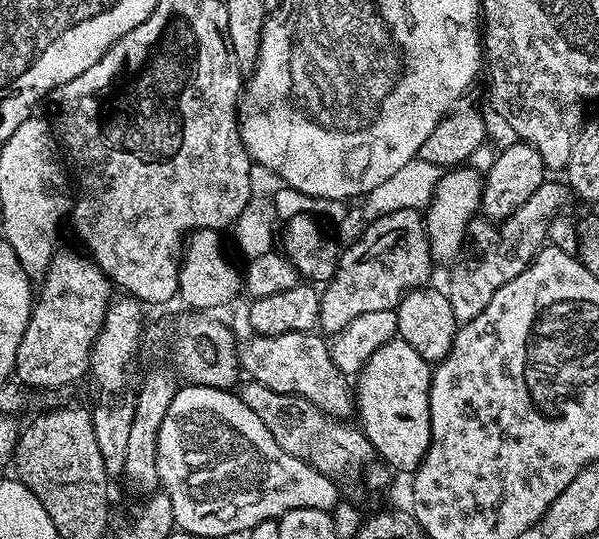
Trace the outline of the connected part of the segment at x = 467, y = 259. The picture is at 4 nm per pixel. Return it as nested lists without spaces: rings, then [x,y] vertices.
[[[547,179],[531,194],[531,199],[527,199],[527,203],[523,203],[523,207],[516,209],[506,221],[491,221],[484,215],[470,221],[465,229],[463,256],[452,266],[454,269],[449,273],[447,286],[451,308],[458,323],[475,319],[475,315],[491,303],[491,295],[495,295],[503,283],[511,283],[515,275],[529,266],[543,248],[543,223],[558,216],[569,197],[571,190],[568,184],[561,182],[560,185],[553,179]]]

